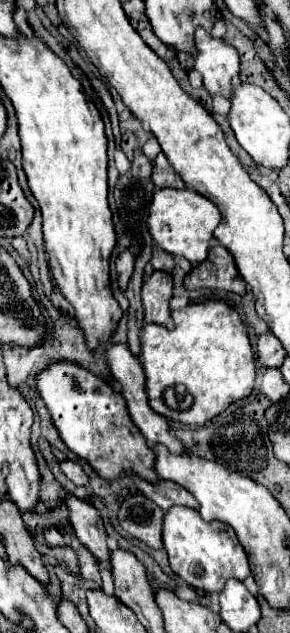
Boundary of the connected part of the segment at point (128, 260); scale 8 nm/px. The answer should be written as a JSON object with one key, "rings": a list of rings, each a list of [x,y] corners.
{"rings":[[[129,250],[121,252],[117,262],[115,262],[115,270],[119,274],[119,286],[121,286],[121,290],[127,288],[127,282],[129,282],[131,274],[133,274],[133,266],[135,266],[135,256]]]}

